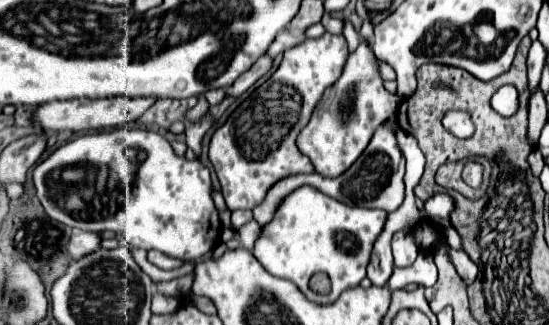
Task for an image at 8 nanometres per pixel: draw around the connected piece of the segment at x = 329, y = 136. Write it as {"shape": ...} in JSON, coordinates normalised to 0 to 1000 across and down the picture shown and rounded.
{"shape":[[[656,123],[652,148],[638,160],[623,234],[590,283],[565,375],[546,400],[543,462],[565,486],[572,529],[590,548],[616,548],[663,468],[685,388],[721,351],[729,314],[732,302],[725,289],[710,289],[696,265],[689,185],[678,142],[667,123]]]}

